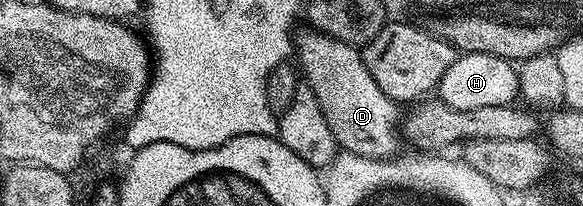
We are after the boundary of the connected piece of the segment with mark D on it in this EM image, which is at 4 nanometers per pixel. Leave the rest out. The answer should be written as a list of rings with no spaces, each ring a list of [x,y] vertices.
[[[305,29],[294,38],[294,54],[300,57],[298,70],[318,99],[318,108],[322,108],[322,116],[326,116],[330,132],[334,132],[337,147],[358,156],[391,159],[402,143],[401,107],[378,88],[374,76],[370,76],[370,68],[366,68],[363,53],[357,47],[329,38],[320,30]]]

